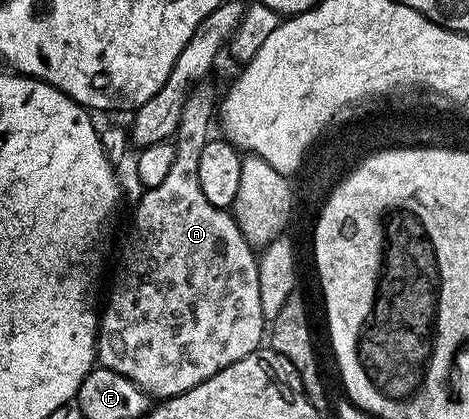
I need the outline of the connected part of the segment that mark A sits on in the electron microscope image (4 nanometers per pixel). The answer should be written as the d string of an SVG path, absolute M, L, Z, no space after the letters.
M210 82L194 85L184 102L178 131L172 137L175 150L172 166L169 167L168 174L165 175L164 182L161 182L160 186L147 188L141 193L143 196L139 198L138 205L134 208L134 225L131 226L130 237L122 248L122 261L118 264L118 273L114 276L110 297L107 300L105 297L98 321L97 363L108 370L116 370L116 374L124 374L124 378L136 382L136 386L143 388L152 398L179 396L182 392L192 390L192 386L200 386L200 382L212 378L212 374L224 370L224 366L232 366L232 362L240 362L240 358L245 358L247 354L252 354L263 347L264 333L268 328L268 318L260 306L260 274L255 249L250 247L244 234L240 234L240 226L235 222L233 215L225 208L212 206L212 202L208 202L208 198L204 195L204 190L200 190L200 154L204 154L204 146L212 138L210 119L213 116L215 119L216 96L214 100L213 86Z

